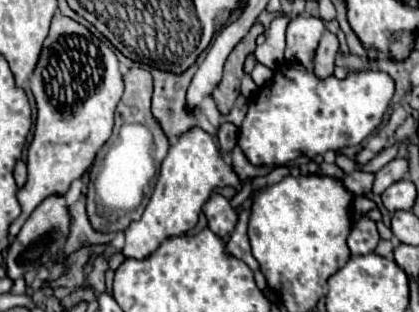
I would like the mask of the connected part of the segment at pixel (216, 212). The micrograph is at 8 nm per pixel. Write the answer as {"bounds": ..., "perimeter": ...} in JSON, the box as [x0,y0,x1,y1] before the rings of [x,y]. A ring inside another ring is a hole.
{"bounds":[203,194,237,236],"perimeter":[[[213,194],[205,202],[203,212],[207,216],[209,228],[219,236],[227,236],[227,232],[231,232],[237,224],[237,214],[235,214],[231,202],[221,194]]]}

